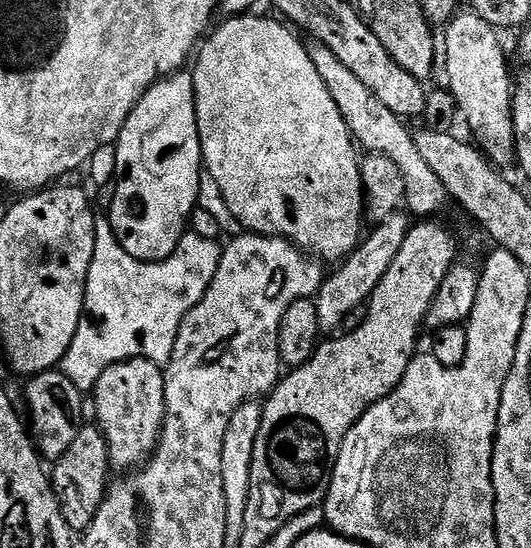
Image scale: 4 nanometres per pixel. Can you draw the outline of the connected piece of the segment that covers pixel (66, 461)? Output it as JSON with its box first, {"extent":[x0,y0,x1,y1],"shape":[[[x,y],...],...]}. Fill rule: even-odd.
{"extent":[50,424,112,532],"shape":[[[95,424],[80,425],[73,444],[69,444],[69,452],[57,459],[50,471],[51,487],[55,489],[61,512],[72,531],[86,532],[89,524],[93,524],[93,516],[97,516],[109,489],[107,473],[112,473],[112,470],[111,446],[105,440],[102,430]]]}

